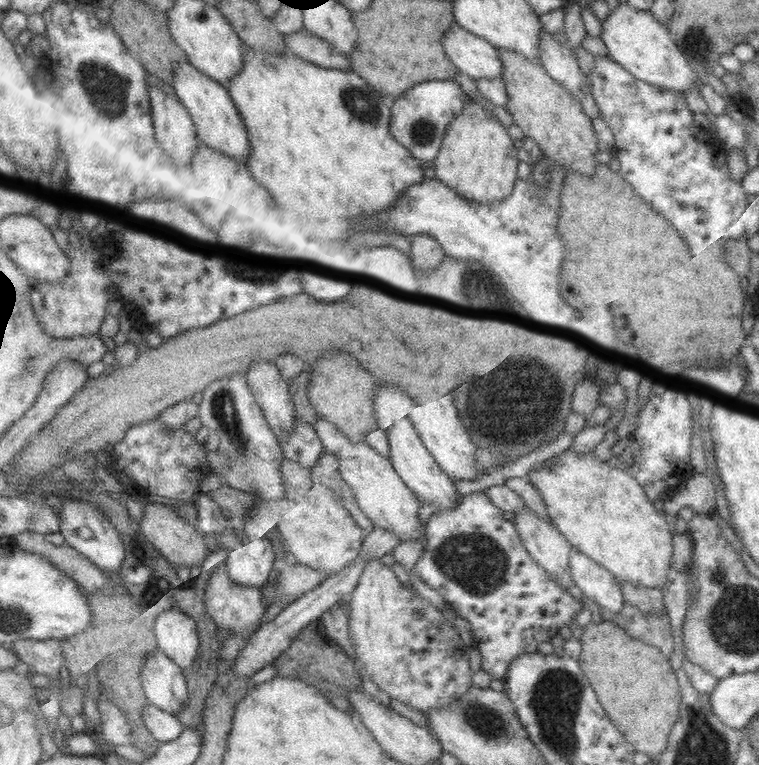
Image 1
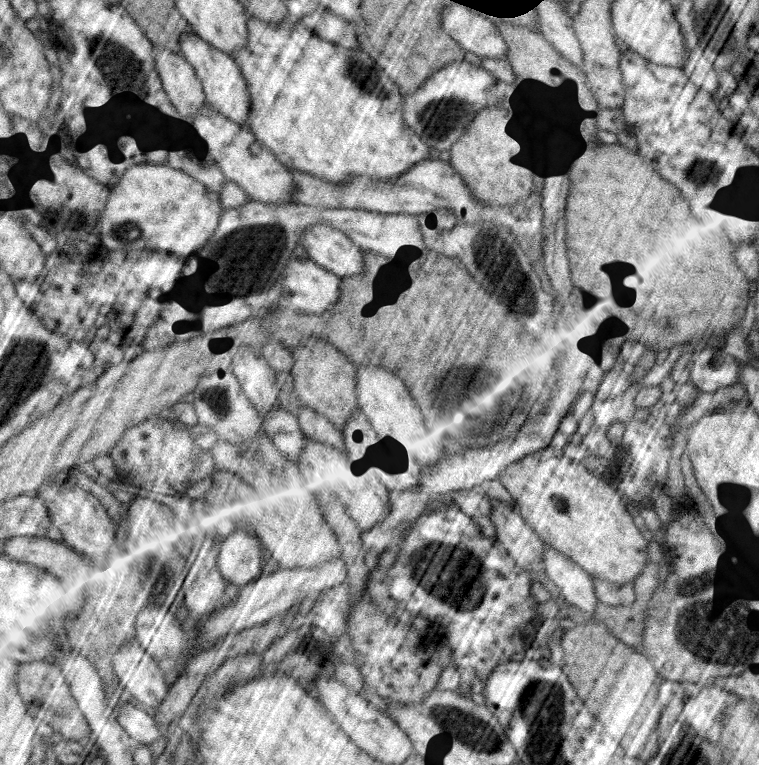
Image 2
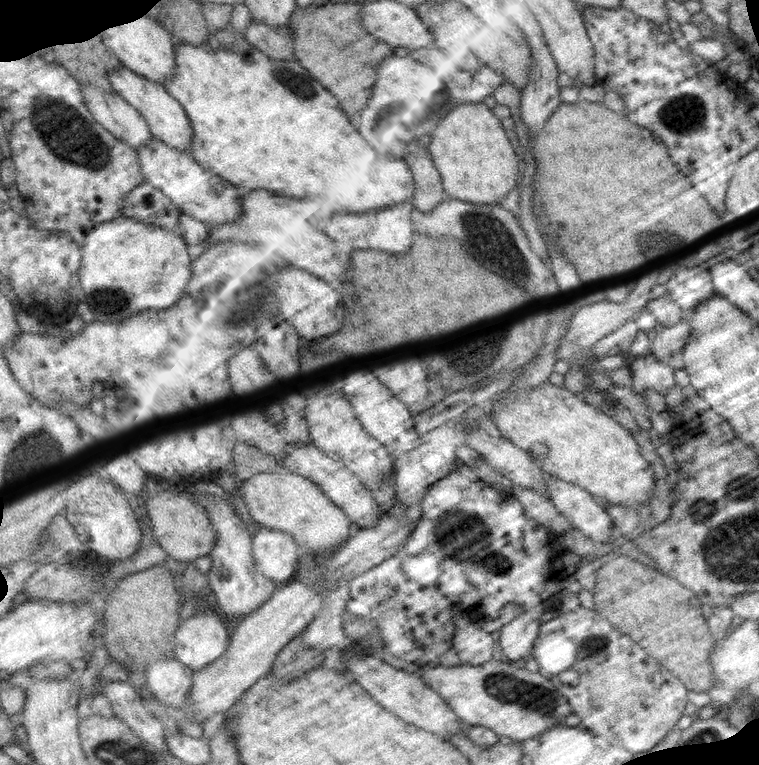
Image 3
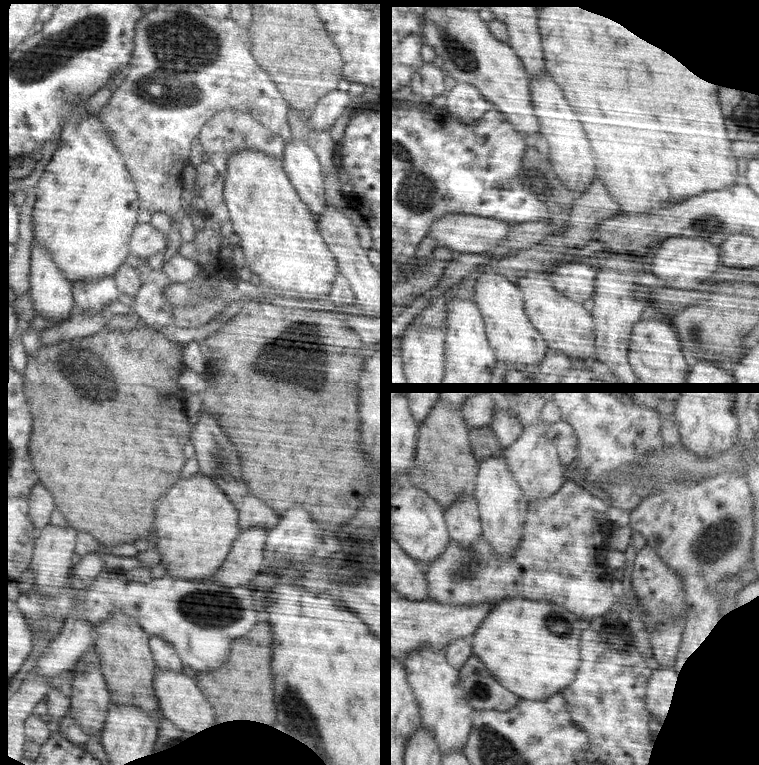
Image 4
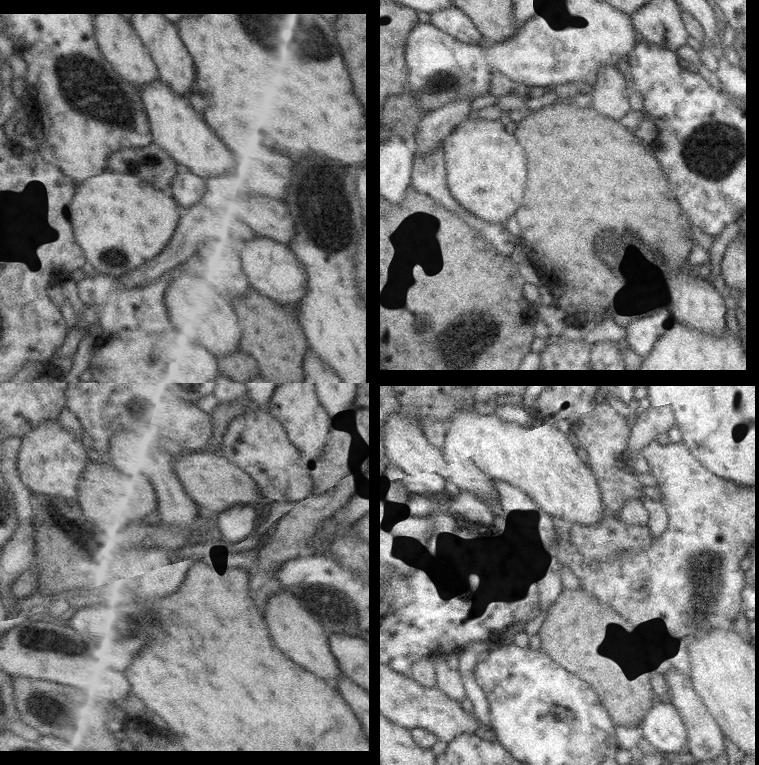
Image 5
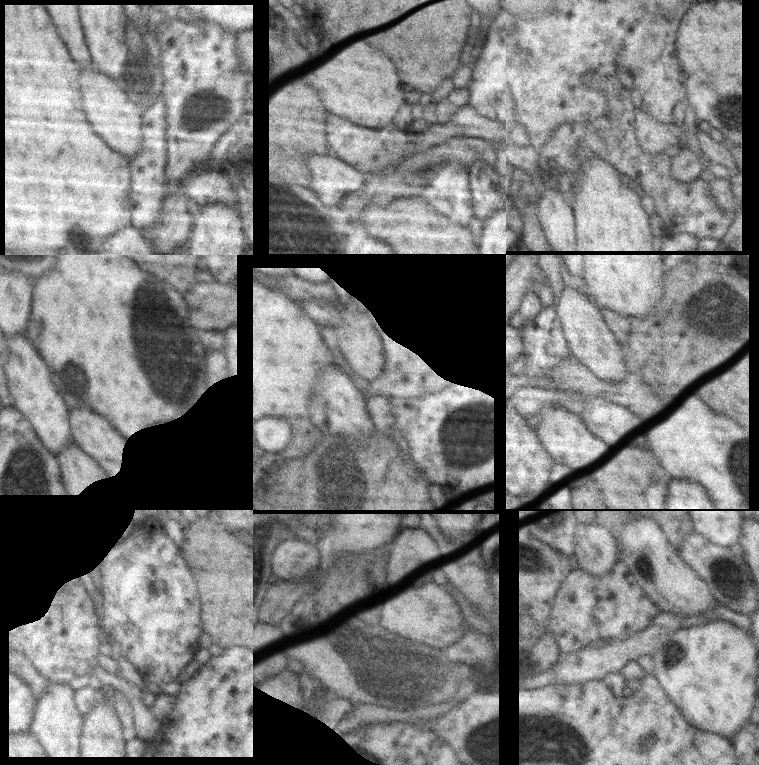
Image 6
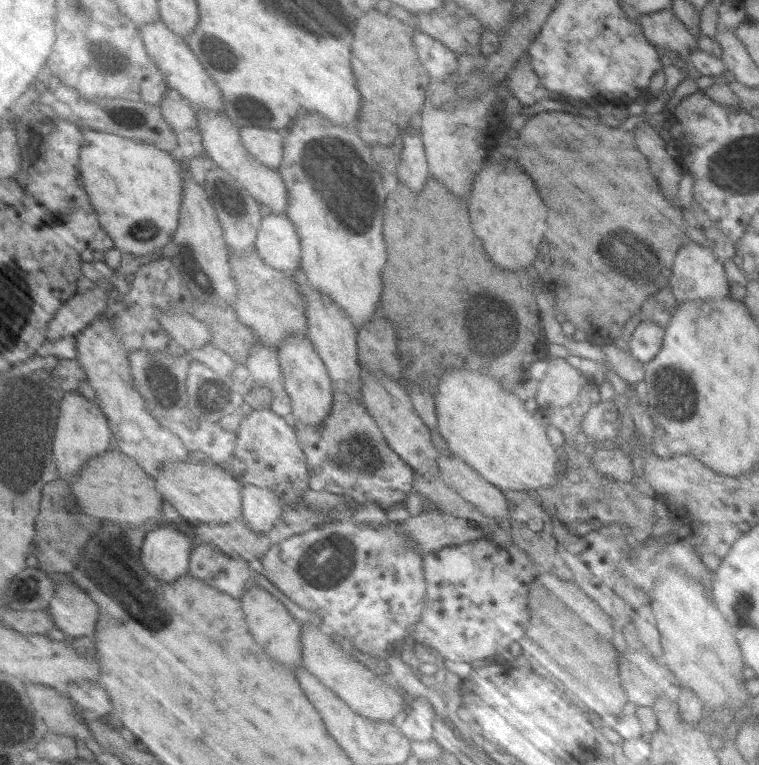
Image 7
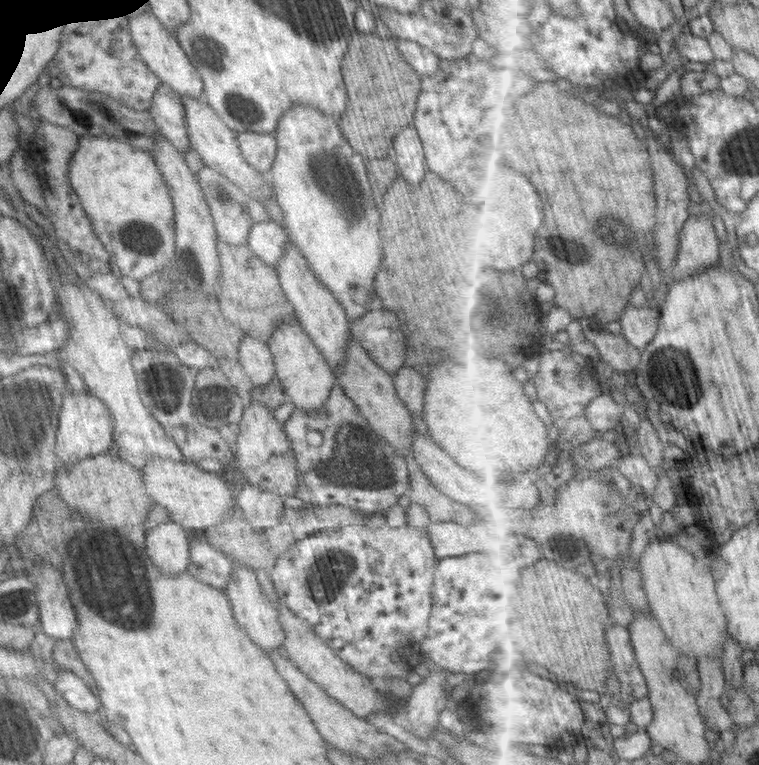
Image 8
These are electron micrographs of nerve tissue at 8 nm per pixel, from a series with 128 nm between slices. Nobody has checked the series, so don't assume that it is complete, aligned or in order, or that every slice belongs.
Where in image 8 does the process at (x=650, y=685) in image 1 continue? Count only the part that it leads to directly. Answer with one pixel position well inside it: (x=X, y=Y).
(x=562, y=625)

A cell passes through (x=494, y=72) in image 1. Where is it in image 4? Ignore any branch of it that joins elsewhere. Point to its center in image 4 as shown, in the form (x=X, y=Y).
(x=183, y=704)

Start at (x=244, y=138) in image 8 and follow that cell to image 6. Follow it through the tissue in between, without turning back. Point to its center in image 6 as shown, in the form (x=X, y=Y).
(x=11, y=305)

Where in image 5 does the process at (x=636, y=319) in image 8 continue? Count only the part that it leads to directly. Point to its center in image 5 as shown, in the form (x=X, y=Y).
(x=640, y=335)

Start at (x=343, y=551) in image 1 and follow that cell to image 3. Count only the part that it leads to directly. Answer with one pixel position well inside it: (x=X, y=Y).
(x=283, y=500)

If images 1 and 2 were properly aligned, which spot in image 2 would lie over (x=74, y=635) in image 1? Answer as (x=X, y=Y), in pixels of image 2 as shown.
(x=85, y=626)

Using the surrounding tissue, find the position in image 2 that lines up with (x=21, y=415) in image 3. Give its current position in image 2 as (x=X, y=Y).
(x=17, y=319)

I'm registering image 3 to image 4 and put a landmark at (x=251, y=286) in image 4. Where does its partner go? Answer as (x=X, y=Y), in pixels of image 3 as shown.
(x=546, y=363)

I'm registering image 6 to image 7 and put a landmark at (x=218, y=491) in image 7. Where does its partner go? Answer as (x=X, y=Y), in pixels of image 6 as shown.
(x=223, y=244)

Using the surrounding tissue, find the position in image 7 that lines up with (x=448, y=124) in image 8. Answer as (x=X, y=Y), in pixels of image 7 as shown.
(x=448, y=114)

